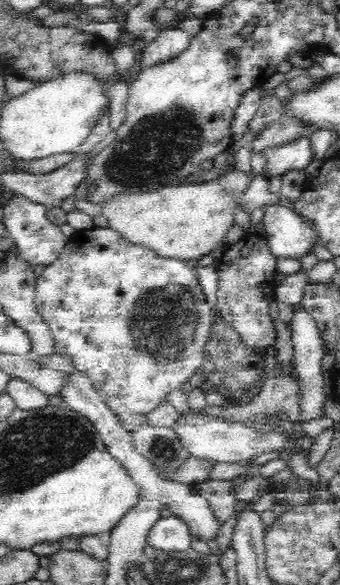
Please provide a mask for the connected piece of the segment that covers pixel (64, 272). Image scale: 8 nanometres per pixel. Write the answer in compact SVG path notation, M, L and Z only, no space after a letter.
M106 228L84 229L78 231L75 236L69 239L60 255L48 265L35 282L35 304L37 311L52 331L55 344L55 352L68 357L75 370L83 372L92 382L92 389L95 393L114 411L116 418L130 430L144 425L147 419L144 417L152 412L160 404L165 403L164 396L170 391L180 388L181 384L188 382L187 378L203 363L202 349L208 340L208 331L212 324L212 311L207 303L207 298L197 281L195 275L195 261L181 261L177 258L162 258L154 250L140 244L133 244L123 238L114 230Z

